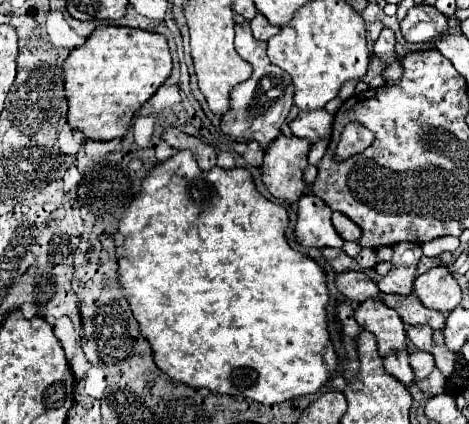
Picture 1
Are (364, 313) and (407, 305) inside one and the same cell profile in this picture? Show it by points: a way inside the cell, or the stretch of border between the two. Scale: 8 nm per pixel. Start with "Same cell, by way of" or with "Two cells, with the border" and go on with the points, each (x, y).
Two cells, with the border (379, 297), (379, 300), (384, 302), (387, 308), (392, 308), (397, 312), (401, 320), (406, 324), (406, 327)

